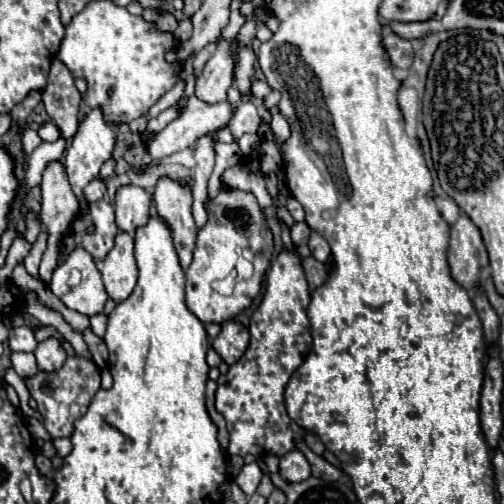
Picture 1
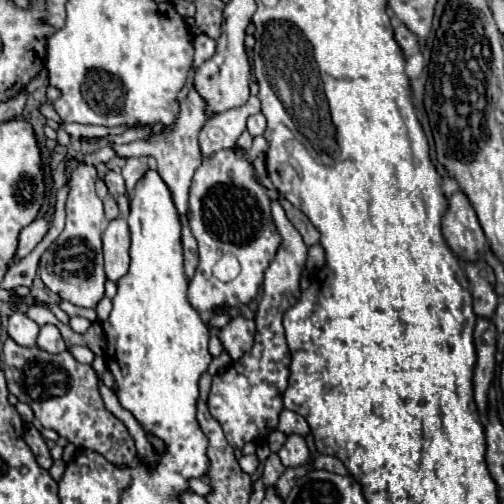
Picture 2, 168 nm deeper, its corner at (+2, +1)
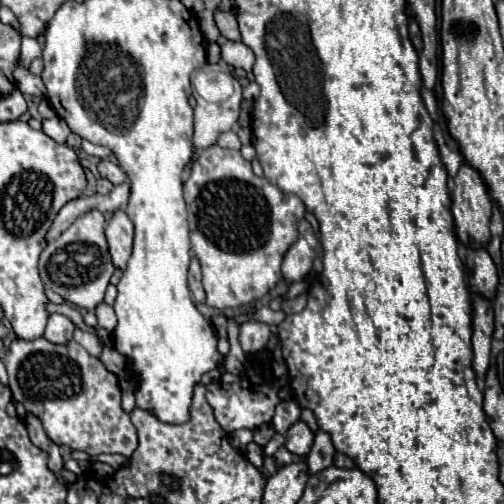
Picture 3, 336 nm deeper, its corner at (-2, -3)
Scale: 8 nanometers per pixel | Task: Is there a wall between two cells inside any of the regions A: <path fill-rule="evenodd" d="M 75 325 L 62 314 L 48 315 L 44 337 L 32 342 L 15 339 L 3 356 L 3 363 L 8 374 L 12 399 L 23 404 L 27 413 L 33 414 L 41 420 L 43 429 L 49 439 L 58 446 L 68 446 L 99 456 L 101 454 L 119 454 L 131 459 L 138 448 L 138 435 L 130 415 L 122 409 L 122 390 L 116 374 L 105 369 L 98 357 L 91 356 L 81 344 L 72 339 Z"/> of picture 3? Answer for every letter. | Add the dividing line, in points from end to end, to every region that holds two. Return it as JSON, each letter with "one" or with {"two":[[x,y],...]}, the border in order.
{"A":{"two":[[43,337],[59,344],[71,339]]}}

